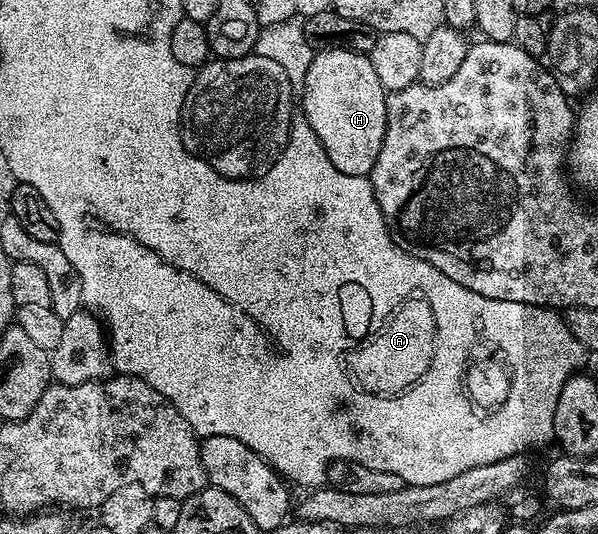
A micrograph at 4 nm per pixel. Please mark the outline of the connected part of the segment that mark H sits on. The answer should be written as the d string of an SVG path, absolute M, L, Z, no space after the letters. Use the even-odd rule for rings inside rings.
M322 49L313 56L310 71L306 71L302 86L304 92L303 120L310 123L314 135L318 135L318 143L326 149L326 155L338 171L346 175L368 177L374 167L374 159L378 159L378 151L382 151L382 139L386 135L386 91L374 72L374 63L366 53L355 53L345 49Z

